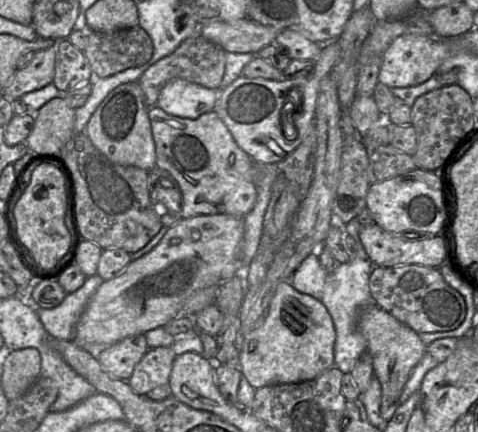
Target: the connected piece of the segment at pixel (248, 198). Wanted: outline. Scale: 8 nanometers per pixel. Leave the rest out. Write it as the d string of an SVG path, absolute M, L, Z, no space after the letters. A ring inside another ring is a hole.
M153 106L148 115L156 147L156 166L174 178L182 195L182 218L215 214L244 217L253 209L257 198L255 162L237 145L215 110L190 119L169 115L160 107Z

